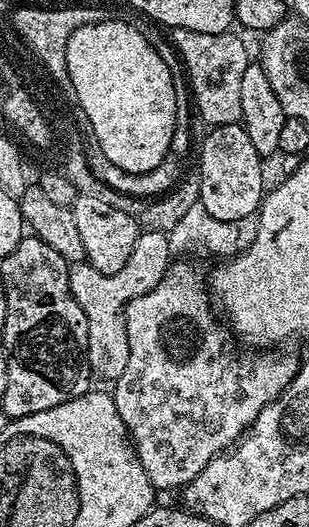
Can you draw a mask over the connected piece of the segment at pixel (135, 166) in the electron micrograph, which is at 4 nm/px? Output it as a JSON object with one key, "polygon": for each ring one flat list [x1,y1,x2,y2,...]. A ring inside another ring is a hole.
{"polygon":[[110,19,94,21,85,27,77,27,77,31,73,31,73,35,69,35,65,59,71,80,70,92,75,93,76,99,79,100,79,109,87,116,87,121,91,124,90,136,101,147,105,159,109,159,109,163,113,163,113,167,121,167,121,171,125,174,150,175,153,167,157,167,157,163,164,161,171,153,173,127,177,123,177,95,173,95,173,75,169,75,169,67,165,63,165,59,161,59,161,55,157,55,157,51,149,43,146,32,142,28,134,29,127,21,110,21]]}

